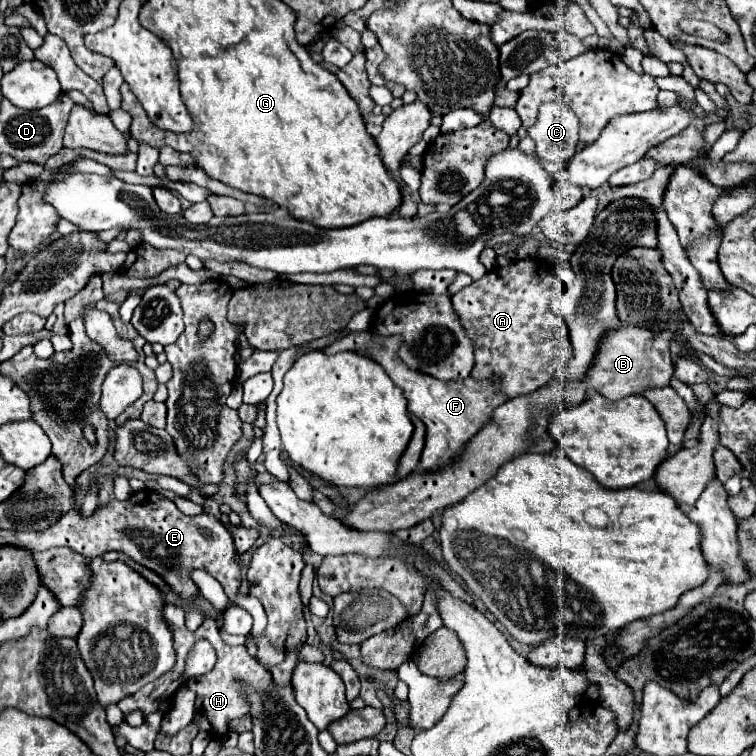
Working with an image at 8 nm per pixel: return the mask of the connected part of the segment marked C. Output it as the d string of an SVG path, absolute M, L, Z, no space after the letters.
M545 102L539 108L537 122L527 134L535 140L539 158L547 162L565 162L575 154L577 130L579 120L567 104Z

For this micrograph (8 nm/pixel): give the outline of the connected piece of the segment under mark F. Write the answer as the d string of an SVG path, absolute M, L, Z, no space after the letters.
M363 330L363 332L347 334L345 338L327 346L325 352L333 354L333 352L341 352L341 350L365 350L365 352L369 352L369 356L373 360L377 360L385 368L389 378L405 392L409 412L413 416L417 416L427 428L425 450L423 450L419 468L423 468L423 470L439 468L441 464L451 462L451 458L463 448L463 444L471 436L475 436L479 432L479 428L491 418L493 410L497 406L501 406L503 402L507 402L507 396L503 396L499 392L499 386L495 384L495 380L477 382L473 378L465 378L465 380L457 380L457 382L443 382L425 372L417 372L417 370L409 368L407 364L403 364L403 360L399 358L397 352L399 352L401 344L403 344L401 336L375 336L371 330Z

